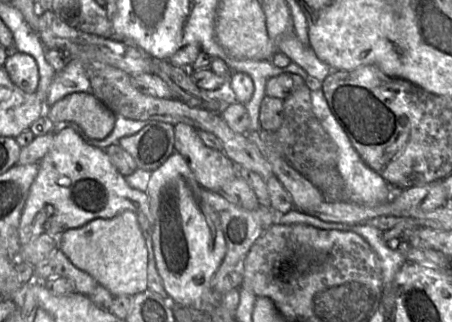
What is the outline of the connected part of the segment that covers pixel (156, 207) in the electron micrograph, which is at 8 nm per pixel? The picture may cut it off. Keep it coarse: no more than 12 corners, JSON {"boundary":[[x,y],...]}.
{"boundary":[[174,151],[146,194],[163,288],[197,306],[226,253],[216,212]]}

